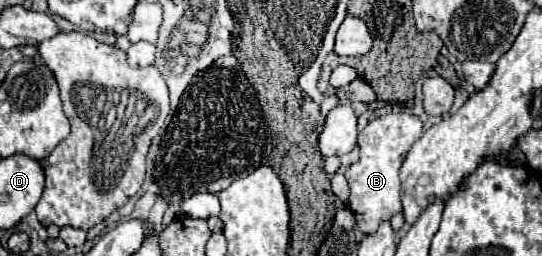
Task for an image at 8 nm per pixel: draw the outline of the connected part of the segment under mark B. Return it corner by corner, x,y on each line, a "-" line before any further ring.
391,112
387,116
379,116
373,122
369,122
365,130
359,134
361,158
357,164
347,168
345,178
349,180
349,186
351,186
347,208
355,214
363,234
375,232
381,220
389,220
393,214
401,212
399,170
409,148
413,146
415,140
421,138
421,134
423,134
423,122
417,116
407,112
401,112
401,114

